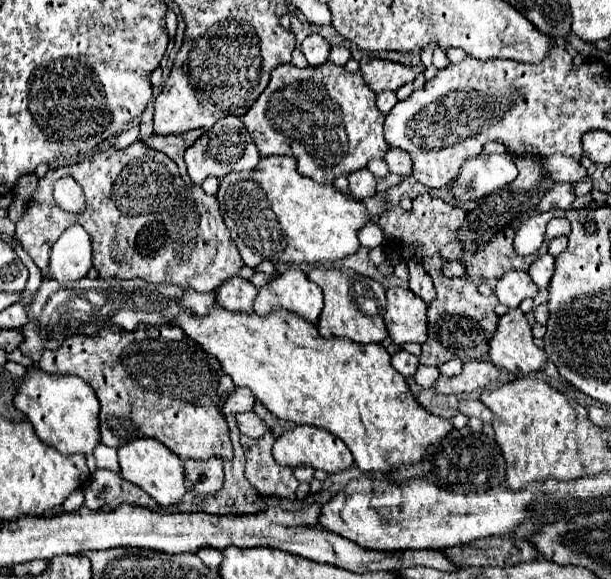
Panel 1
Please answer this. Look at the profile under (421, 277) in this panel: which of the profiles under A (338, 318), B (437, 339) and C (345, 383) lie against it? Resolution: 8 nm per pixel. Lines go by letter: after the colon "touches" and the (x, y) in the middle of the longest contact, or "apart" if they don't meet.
A: apart
B: touches (431, 281)
C: apart

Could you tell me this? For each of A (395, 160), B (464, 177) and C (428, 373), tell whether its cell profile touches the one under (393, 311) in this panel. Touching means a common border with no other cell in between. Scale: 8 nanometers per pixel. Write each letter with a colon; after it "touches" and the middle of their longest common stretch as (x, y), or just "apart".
A: apart
B: apart
C: apart

